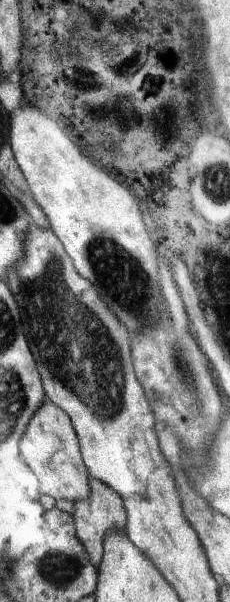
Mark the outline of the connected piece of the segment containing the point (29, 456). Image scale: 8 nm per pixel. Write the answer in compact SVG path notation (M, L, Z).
M44 403L28 422L26 433L20 439L20 455L37 475L39 493L52 495L56 501L68 499L75 502L89 498L90 477L80 457L78 437L68 415L64 415L64 411L60 411L54 403Z

